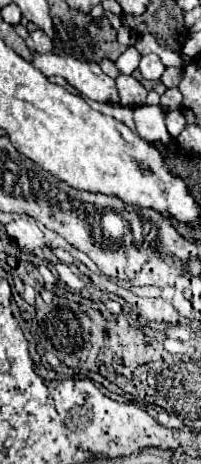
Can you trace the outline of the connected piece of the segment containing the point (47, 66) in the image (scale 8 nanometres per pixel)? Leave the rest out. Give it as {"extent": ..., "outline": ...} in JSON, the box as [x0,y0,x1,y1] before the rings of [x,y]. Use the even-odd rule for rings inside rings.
{"extent":[32,51,120,103],"outline":[[[32,51],[32,65],[40,69],[46,77],[60,75],[72,87],[80,91],[80,95],[100,101],[100,103],[120,103],[114,79],[102,73],[98,63],[88,63],[84,59],[76,59],[72,55],[60,53],[36,53]]]}

